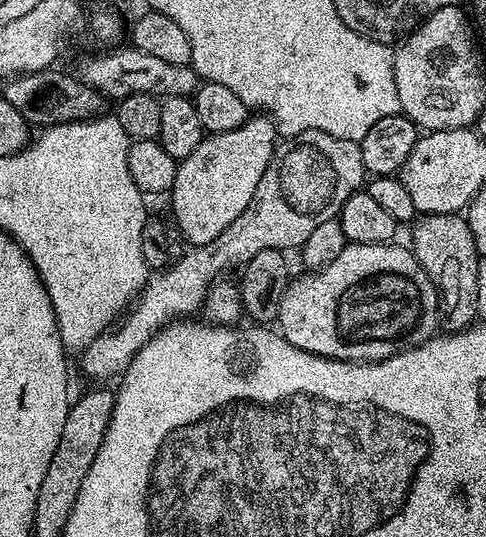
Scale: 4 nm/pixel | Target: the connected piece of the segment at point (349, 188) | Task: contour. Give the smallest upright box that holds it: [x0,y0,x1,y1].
[81,131,367,383]

